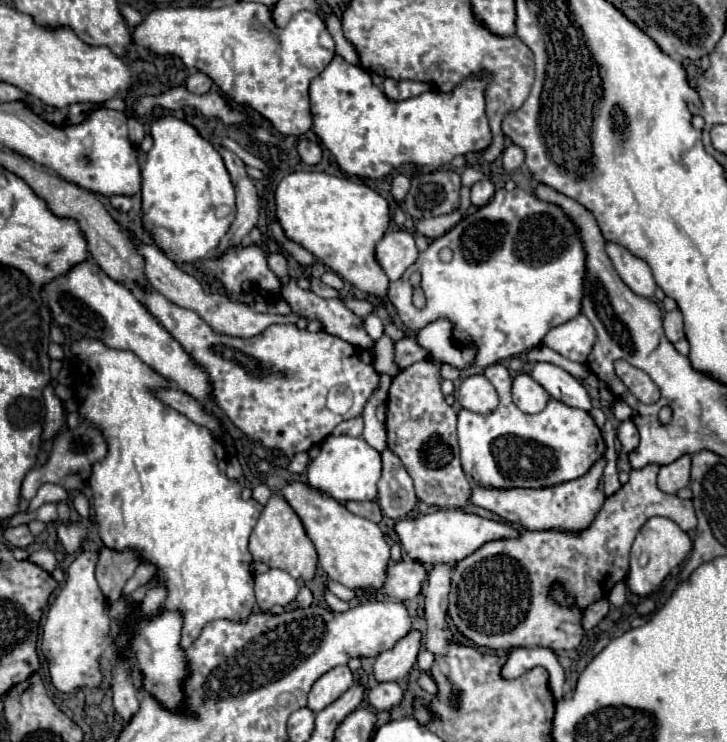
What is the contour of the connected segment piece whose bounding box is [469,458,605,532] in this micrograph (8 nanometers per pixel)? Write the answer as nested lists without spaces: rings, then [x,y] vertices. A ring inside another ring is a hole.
[[[599,458],[599,462],[595,462],[595,466],[591,466],[591,470],[583,478],[575,478],[571,482],[561,482],[559,486],[547,486],[543,490],[523,490],[523,488],[487,490],[483,486],[473,486],[469,502],[475,506],[481,506],[485,510],[491,510],[493,514],[501,516],[503,520],[507,520],[511,524],[519,524],[527,530],[555,528],[555,530],[579,532],[579,530],[585,530],[595,520],[597,512],[601,510],[601,506],[605,502],[605,494],[603,494],[603,490],[599,490],[603,468],[605,468],[605,458]]]

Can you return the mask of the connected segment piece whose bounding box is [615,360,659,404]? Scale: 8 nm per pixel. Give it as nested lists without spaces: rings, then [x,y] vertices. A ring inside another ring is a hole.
[[[627,360],[615,362],[615,374],[623,380],[623,384],[629,388],[629,392],[639,398],[643,404],[655,404],[659,400],[659,388],[655,382],[639,368],[631,366]]]

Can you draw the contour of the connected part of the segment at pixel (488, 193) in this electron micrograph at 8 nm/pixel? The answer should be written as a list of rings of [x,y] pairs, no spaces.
[[[479,180],[471,186],[471,202],[473,206],[485,206],[495,194],[495,186],[491,180]]]

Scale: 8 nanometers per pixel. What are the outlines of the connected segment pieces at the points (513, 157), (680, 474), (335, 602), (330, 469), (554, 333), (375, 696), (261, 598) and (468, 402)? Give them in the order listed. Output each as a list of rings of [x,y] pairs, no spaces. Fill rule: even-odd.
[[[511,144],[509,148],[503,150],[503,168],[505,172],[513,172],[517,168],[521,168],[523,164],[523,150],[515,144]]]
[[[685,454],[675,462],[661,466],[659,470],[659,488],[667,494],[677,494],[681,488],[689,486],[689,472],[691,472],[691,456]]]
[[[325,592],[325,602],[327,602],[327,606],[335,612],[335,614],[339,614],[339,612],[345,612],[347,608],[349,608],[349,604],[347,602],[343,602],[343,600],[339,600],[337,596],[333,596],[331,592]]]
[[[329,436],[321,444],[321,452],[307,466],[309,484],[321,492],[327,492],[341,504],[349,500],[375,500],[377,480],[381,476],[381,454],[371,448],[361,436]]]
[[[579,314],[573,320],[549,330],[547,336],[543,338],[543,346],[555,350],[557,354],[569,360],[585,364],[595,338],[597,338],[595,328],[591,326],[585,314]]]
[[[397,682],[377,684],[373,690],[369,690],[369,704],[377,710],[391,710],[401,702],[401,698],[403,698],[403,692]]]
[[[273,568],[265,574],[255,576],[255,598],[261,612],[267,612],[275,604],[289,606],[297,594],[299,594],[299,584],[285,570]]]
[[[469,376],[463,380],[459,392],[457,392],[457,402],[477,414],[489,414],[497,408],[499,396],[493,388],[493,384],[485,376]]]

